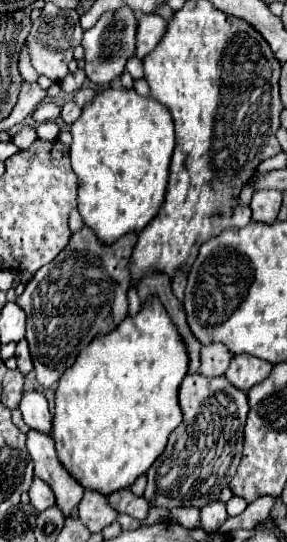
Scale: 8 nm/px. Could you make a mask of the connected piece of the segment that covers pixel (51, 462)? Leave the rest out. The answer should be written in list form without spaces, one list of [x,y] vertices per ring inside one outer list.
[[[30,431],[26,445],[34,459],[34,475],[44,479],[52,487],[56,495],[56,505],[62,509],[64,517],[70,517],[74,507],[80,503],[84,489],[70,477],[70,473],[60,463],[54,449],[54,439],[50,435]]]

